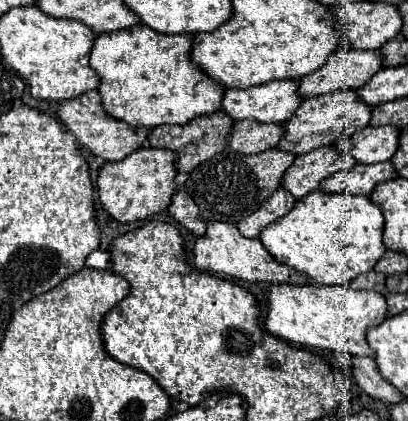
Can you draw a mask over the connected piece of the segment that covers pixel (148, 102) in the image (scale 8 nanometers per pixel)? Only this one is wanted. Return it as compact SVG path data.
M138 23L116 33L100 33L94 39L90 67L100 77L104 111L128 125L158 127L164 123L184 125L190 119L220 109L224 87L206 77L190 63L192 35L162 35Z

